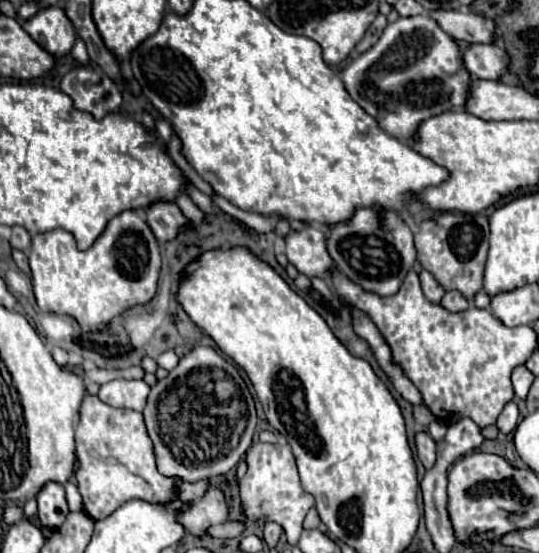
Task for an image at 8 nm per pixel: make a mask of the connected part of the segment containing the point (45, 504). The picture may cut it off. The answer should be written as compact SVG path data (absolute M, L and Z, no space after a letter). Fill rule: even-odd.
M55 482L45 484L39 490L37 502L39 502L39 520L47 528L59 528L59 524L63 524L63 520L69 514L65 502L65 488L61 484Z

